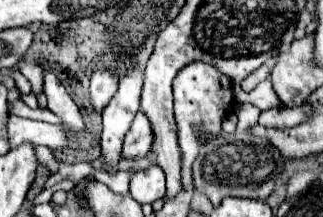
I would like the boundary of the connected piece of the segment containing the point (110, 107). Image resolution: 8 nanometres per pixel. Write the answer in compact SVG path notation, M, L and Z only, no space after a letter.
M139 68L127 72L119 80L119 90L101 110L103 132L101 132L101 154L105 156L105 166L109 172L117 172L117 160L121 156L121 146L125 132L129 130L133 116L139 110L139 98L143 88L143 72Z

